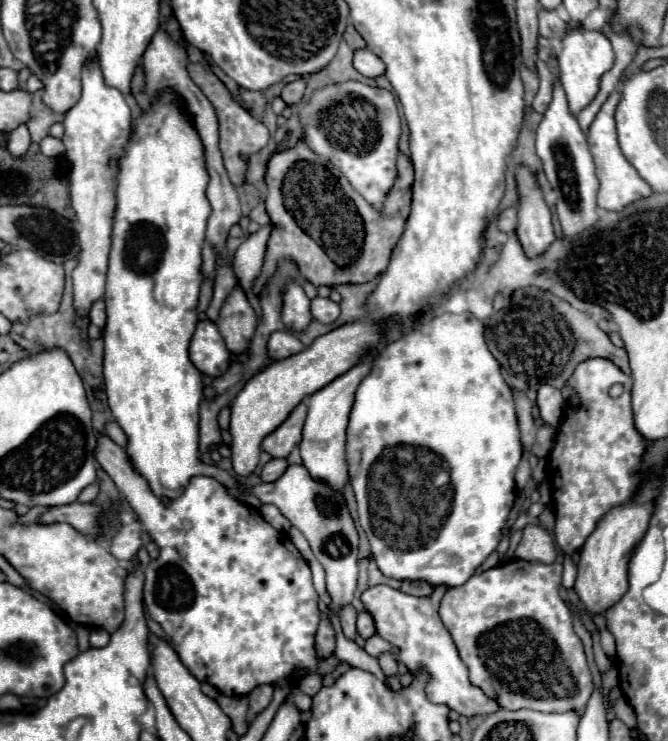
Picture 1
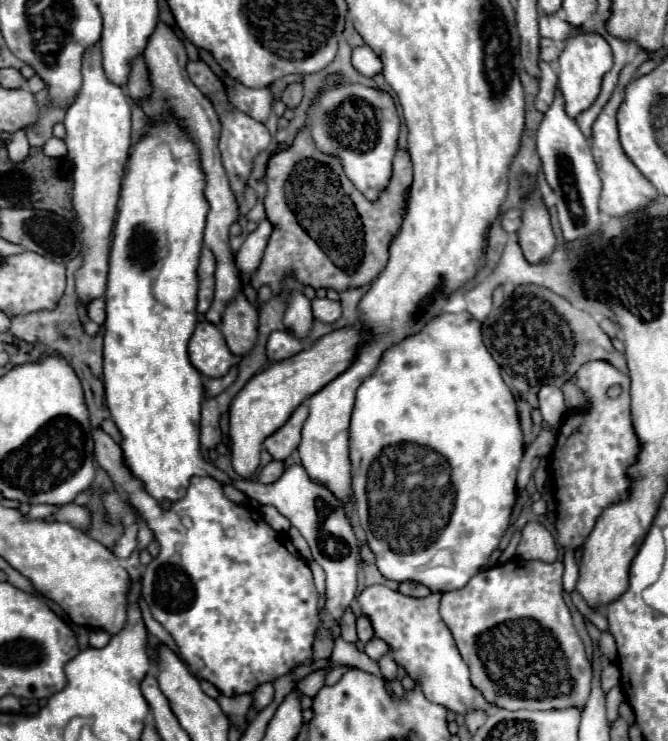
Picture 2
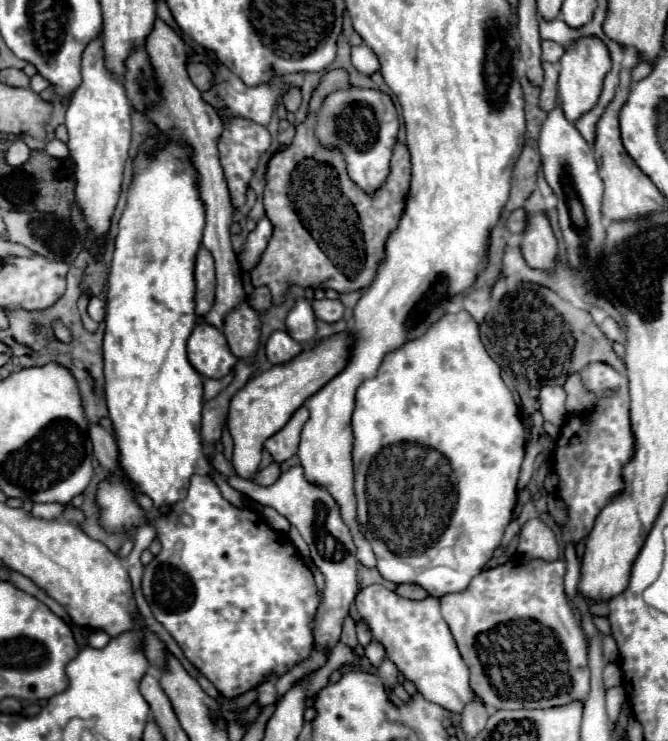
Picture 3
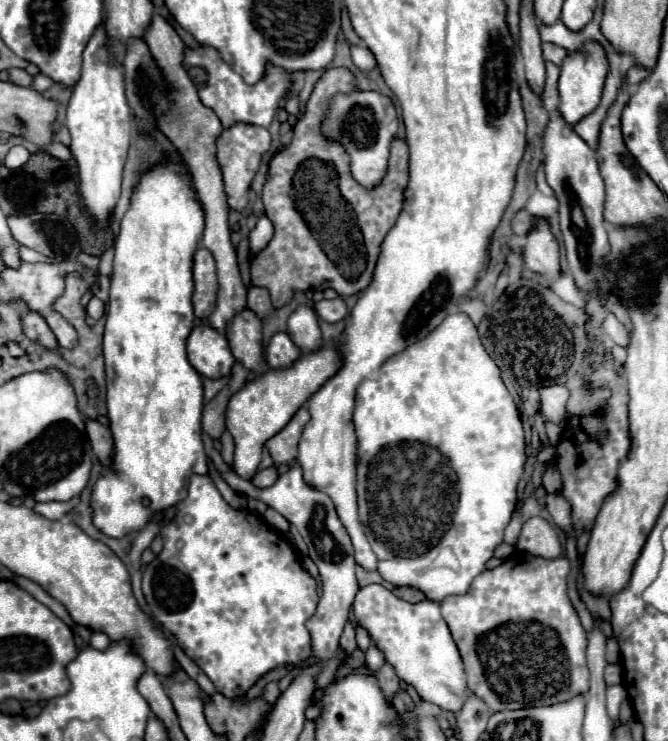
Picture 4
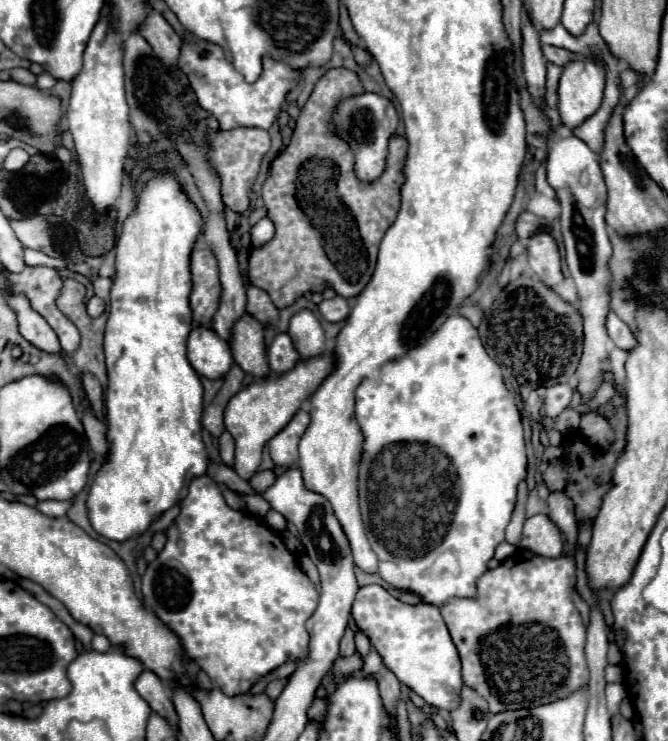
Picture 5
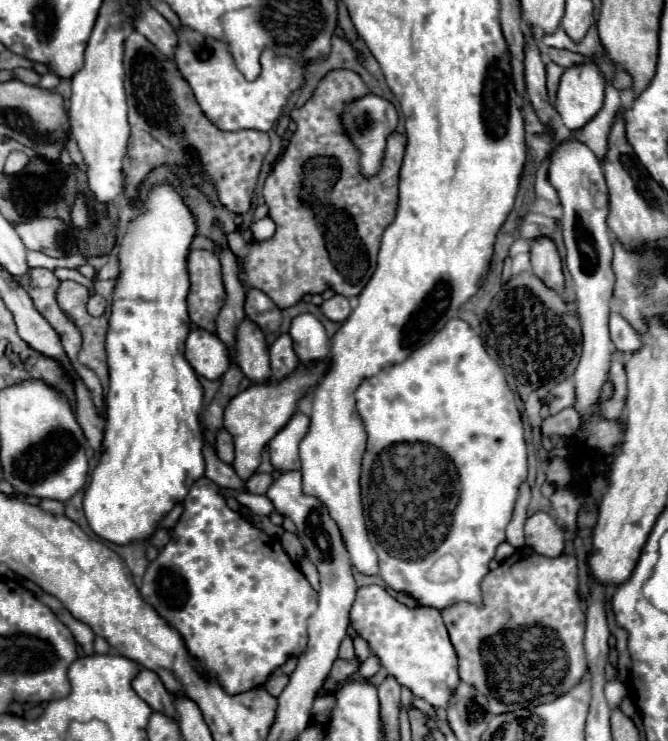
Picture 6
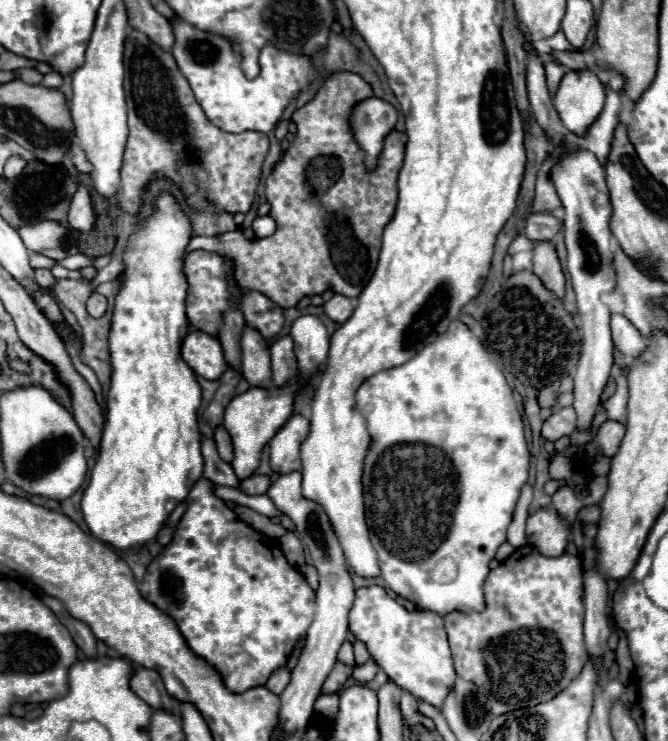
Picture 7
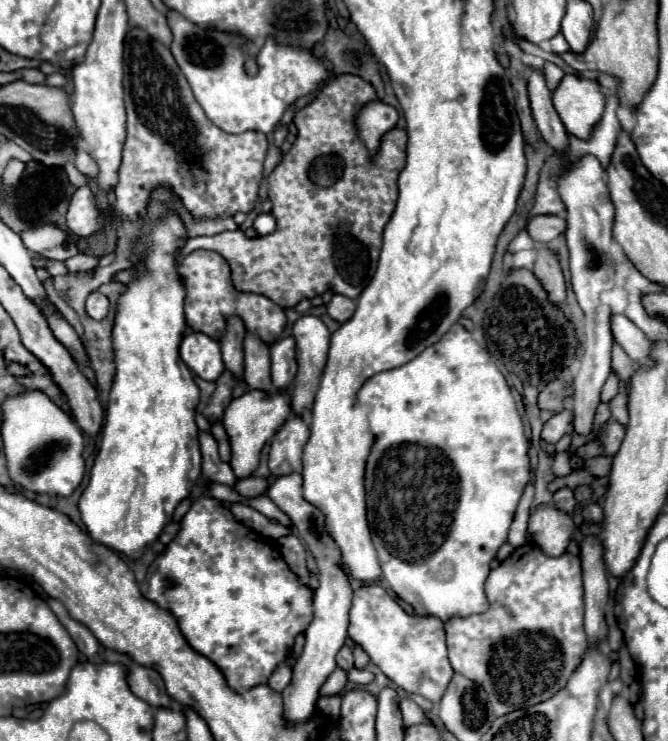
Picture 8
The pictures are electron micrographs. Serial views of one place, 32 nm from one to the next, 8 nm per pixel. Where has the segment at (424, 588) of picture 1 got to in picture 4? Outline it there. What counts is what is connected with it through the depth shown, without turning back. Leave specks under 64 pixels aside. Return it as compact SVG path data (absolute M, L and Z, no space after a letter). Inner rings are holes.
M394 588L394 594L400 596L402 600L408 600L408 602L420 602L424 600L424 594L414 590L414 588Z

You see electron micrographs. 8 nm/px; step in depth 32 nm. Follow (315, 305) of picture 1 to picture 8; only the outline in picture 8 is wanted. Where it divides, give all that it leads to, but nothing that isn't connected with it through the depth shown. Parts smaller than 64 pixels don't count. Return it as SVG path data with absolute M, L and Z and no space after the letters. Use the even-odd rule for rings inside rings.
M334 294L334 298L332 298L330 304L326 306L330 318L334 318L334 320L338 320L338 322L350 320L350 318L352 318L352 314L350 314L350 304L352 304L352 312L354 312L354 310L356 310L356 302L354 302L354 300L350 300L350 298L342 296L342 294Z

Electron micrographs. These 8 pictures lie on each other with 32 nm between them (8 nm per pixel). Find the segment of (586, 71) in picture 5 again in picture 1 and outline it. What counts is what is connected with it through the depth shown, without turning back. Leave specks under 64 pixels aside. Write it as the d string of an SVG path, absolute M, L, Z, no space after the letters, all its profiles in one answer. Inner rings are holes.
M574 26L572 30L566 32L566 36L562 38L562 50L558 54L558 74L572 114L578 114L594 100L594 96L598 94L600 78L604 72L612 68L612 64L614 64L614 52L608 38L602 32L584 30L580 26Z

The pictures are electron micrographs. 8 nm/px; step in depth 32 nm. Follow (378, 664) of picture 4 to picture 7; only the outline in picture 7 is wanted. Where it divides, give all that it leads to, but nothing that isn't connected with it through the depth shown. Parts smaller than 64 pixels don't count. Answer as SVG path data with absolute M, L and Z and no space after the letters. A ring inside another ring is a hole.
M370 658L364 666L356 666L356 668L352 670L352 680L358 682L358 684L368 684L368 682L376 676L376 670L378 670L378 666L376 666L376 662Z

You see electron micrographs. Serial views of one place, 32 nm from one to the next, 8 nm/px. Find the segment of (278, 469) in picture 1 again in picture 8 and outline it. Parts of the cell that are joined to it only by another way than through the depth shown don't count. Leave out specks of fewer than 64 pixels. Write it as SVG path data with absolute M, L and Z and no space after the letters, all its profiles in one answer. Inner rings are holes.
M248 476L248 478L242 478L234 484L234 490L244 496L244 498L256 498L260 494L264 494L266 490L266 480L264 478L254 478L254 476Z

